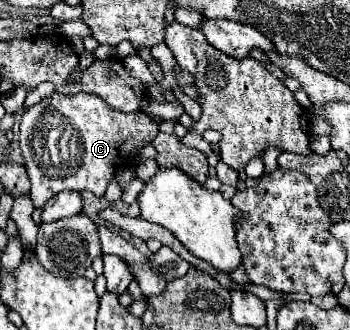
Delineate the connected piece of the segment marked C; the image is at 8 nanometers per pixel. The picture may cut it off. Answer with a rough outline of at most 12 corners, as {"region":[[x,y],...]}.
{"region":[[51,93],[21,119],[33,205],[103,197],[159,125],[91,93]]}

